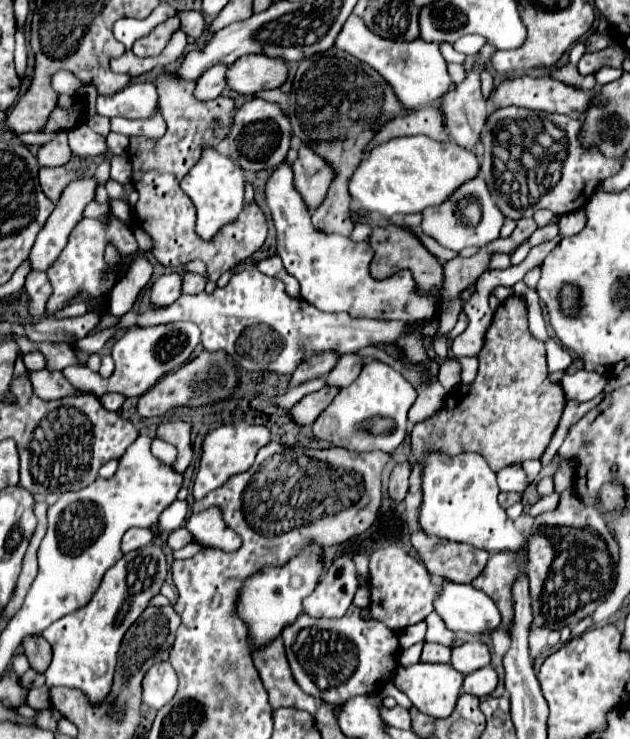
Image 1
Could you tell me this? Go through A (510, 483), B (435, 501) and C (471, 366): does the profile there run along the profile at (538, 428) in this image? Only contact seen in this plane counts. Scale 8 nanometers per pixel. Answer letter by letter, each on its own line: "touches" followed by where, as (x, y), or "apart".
A: touches (509, 466)
B: touches (459, 454)
C: touches (475, 376)

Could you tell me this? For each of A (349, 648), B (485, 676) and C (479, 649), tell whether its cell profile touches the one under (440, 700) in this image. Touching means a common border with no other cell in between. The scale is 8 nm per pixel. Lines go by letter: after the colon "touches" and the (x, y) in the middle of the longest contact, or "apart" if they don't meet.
A: touches (394, 672)
B: touches (462, 683)
C: touches (456, 669)

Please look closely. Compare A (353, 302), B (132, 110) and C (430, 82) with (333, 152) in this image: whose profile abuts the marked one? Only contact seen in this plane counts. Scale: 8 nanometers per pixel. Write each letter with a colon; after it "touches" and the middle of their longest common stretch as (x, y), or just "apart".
A: touches (324, 231)
B: apart
C: touches (377, 73)

